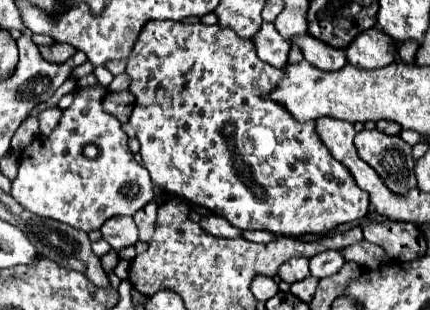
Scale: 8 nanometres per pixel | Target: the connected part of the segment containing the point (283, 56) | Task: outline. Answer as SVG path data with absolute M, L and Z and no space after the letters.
M262 23L262 29L252 39L258 51L258 57L274 67L284 67L290 51L290 43L282 39L282 35L276 31L274 23Z

